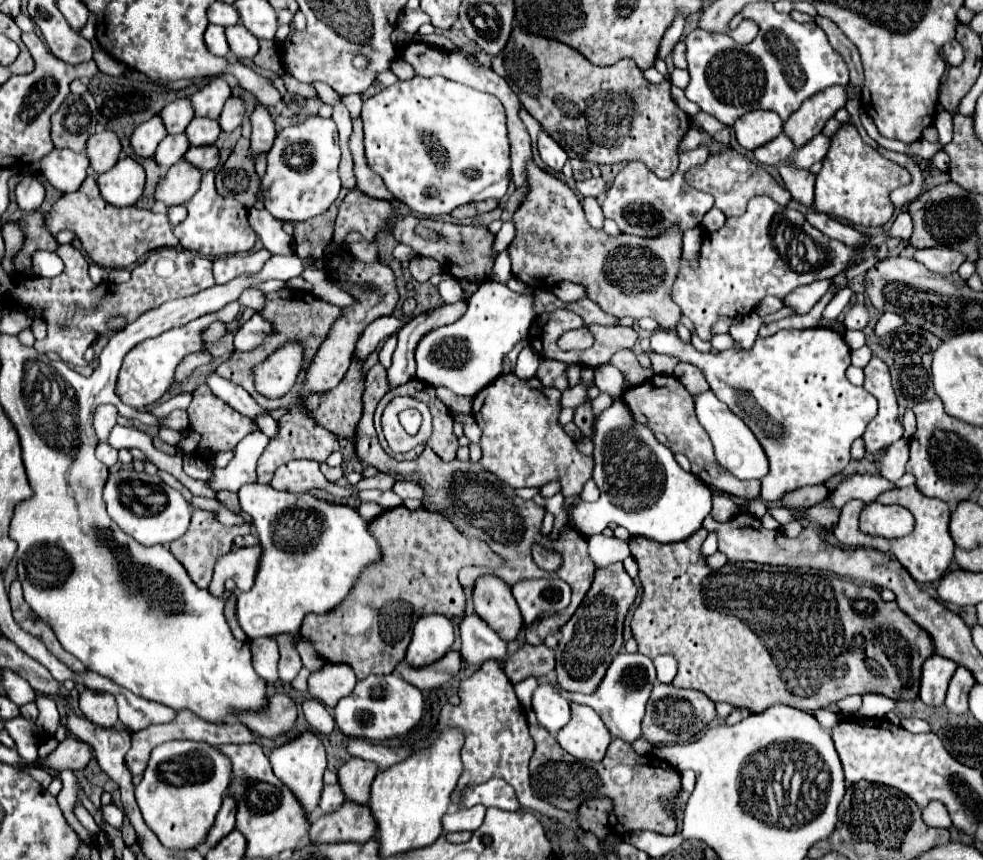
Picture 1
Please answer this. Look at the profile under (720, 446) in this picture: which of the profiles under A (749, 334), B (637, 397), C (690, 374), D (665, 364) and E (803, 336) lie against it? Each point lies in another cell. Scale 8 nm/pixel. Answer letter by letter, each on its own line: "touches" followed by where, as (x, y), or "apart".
A: apart
B: touches (713, 449)
C: touches (701, 393)
D: apart
E: touches (747, 426)

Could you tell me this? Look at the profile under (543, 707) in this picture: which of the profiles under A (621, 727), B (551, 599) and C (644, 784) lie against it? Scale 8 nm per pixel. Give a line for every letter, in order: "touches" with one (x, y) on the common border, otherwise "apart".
A: touches (564, 696)
B: apart
C: touches (546, 729)

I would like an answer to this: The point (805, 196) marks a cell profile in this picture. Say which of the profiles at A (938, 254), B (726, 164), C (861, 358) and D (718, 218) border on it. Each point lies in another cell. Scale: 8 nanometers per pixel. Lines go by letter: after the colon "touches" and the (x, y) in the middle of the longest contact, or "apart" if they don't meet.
A: apart
B: touches (788, 191)
C: apart
D: apart

